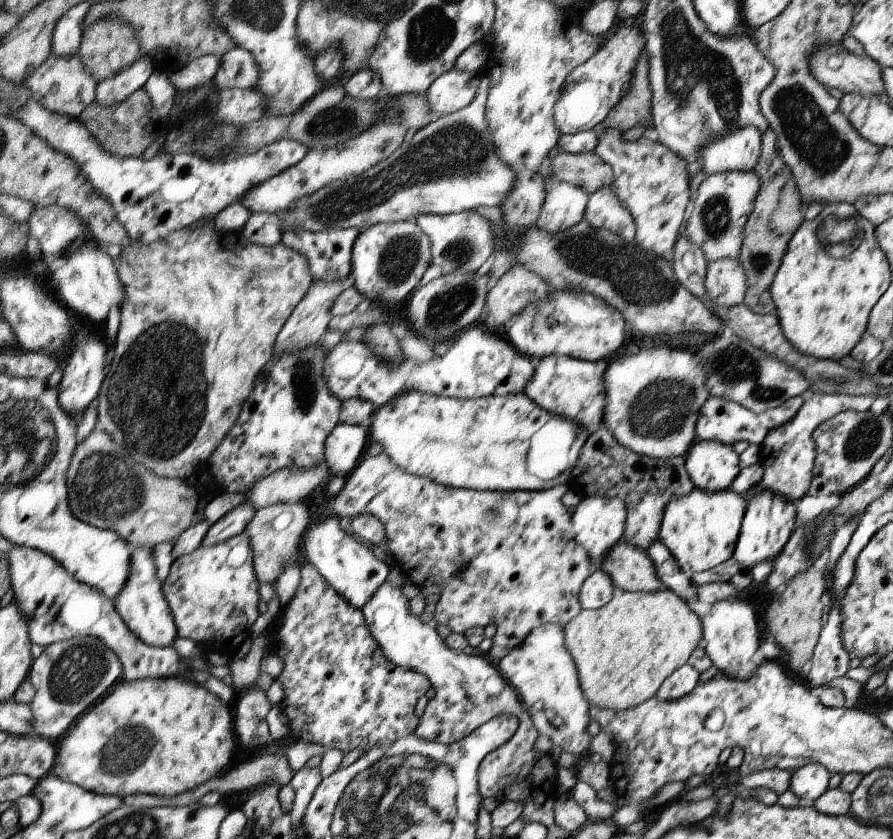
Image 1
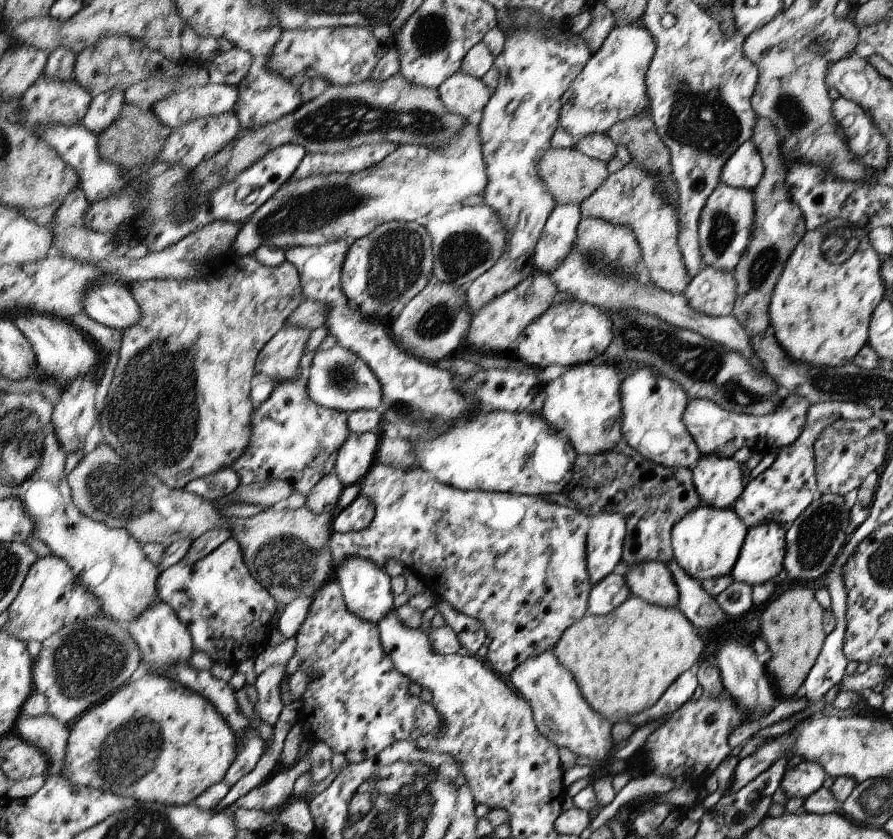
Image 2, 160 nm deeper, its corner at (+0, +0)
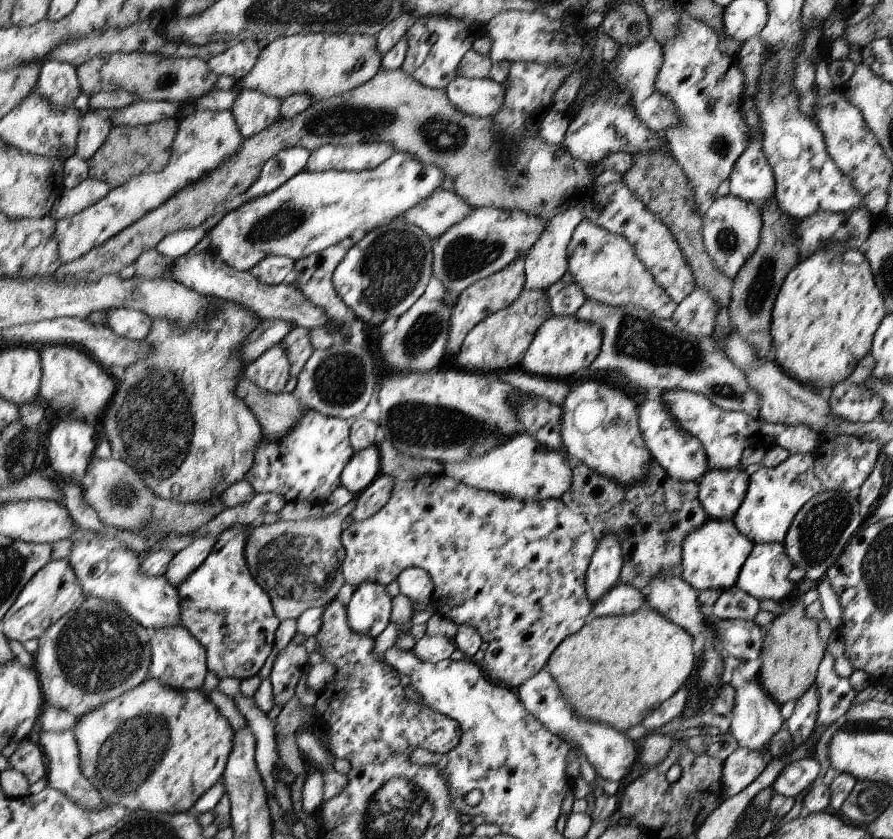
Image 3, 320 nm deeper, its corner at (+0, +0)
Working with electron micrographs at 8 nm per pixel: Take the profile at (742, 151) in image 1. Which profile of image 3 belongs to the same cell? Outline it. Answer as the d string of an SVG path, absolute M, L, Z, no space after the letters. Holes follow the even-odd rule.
M760 144L747 146L746 152L735 162L728 184L730 195L751 203L760 205L775 196L774 168L767 161Z

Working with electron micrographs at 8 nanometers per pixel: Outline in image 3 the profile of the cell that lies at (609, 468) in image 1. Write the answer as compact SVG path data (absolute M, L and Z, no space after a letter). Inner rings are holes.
M576 462L572 484L560 499L572 512L587 518L597 545L608 532L618 536L624 563L619 583L646 592L656 577L681 576L684 570L684 542L695 530L703 528L708 516L703 503L699 501L699 483L673 479L658 464L651 465L646 479L631 486L614 484L611 478L598 474L584 463Z

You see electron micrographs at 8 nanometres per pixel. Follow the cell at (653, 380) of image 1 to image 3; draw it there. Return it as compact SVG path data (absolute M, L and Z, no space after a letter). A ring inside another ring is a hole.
M659 391L650 393L639 405L640 428L645 443L656 464L660 465L673 479L680 482L699 482L710 470L707 453L699 438L685 431L680 423L668 412L667 406L661 401Z

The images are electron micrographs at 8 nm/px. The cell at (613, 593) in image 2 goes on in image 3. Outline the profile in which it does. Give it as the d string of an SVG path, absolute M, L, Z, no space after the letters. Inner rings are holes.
M618 583L591 610L594 618L605 616L622 616L635 613L646 602L646 594L637 588Z

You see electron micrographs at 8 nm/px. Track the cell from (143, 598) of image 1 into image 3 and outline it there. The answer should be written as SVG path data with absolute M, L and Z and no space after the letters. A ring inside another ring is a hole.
M183 625L154 630L151 638L151 666L146 680L159 680L166 686L181 691L200 690L209 670L207 669L207 650Z

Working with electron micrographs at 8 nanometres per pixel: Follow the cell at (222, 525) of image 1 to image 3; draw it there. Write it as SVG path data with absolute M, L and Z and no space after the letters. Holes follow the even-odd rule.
M217 537L202 538L192 542L187 548L173 556L164 578L172 586L179 587L207 560L214 549Z

